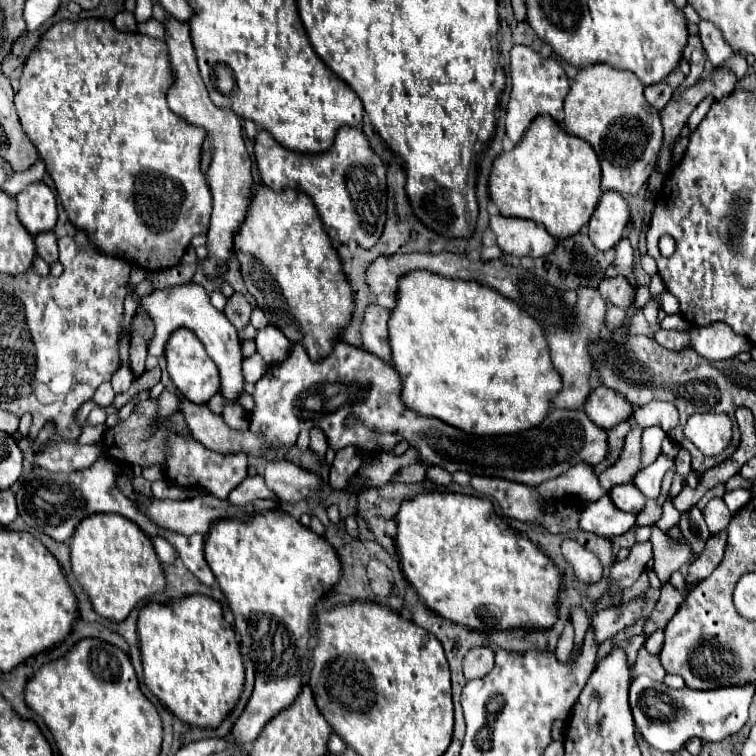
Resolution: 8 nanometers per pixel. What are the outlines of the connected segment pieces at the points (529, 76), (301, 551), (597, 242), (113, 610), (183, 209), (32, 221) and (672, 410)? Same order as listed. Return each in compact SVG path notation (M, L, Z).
M514 46L510 56L512 56L512 64L510 64L512 94L510 94L508 112L506 112L506 134L514 144L518 144L522 140L524 132L528 130L530 122L538 114L548 114L556 122L564 120L562 104L570 90L570 84L568 84L568 78L564 74L562 66L554 58L544 58L528 46Z
M268 510L254 516L248 522L238 520L218 520L212 524L204 542L206 560L234 612L234 630L240 636L240 644L256 666L256 686L246 704L246 710L236 720L232 728L232 738L246 750L262 728L274 714L286 710L302 690L306 674L310 672L310 624L312 610L316 602L326 596L340 580L342 566L336 550L326 542L326 538L314 534L310 528L302 526L300 520L286 512Z
M604 192L588 224L588 236L598 250L610 250L624 236L628 222L630 210L626 200L616 192Z
M94 514L80 522L70 540L72 572L88 592L94 610L114 622L128 618L132 608L158 592L164 592L166 578L152 546L152 538L120 514Z
M62 20L58 24L54 24L40 40L40 46L30 54L30 58L24 64L24 72L20 78L20 92L16 94L14 102L16 102L16 110L18 116L22 120L24 132L28 134L30 142L38 148L40 158L46 164L48 174L52 176L58 196L64 204L64 210L68 214L68 220L74 224L76 230L82 230L90 244L108 256L116 256L122 258L126 262L130 262L132 266L138 266L146 272L154 272L154 270L168 270L168 268L176 268L182 262L182 256L186 252L186 248L190 246L190 240L196 234L204 234L208 232L208 222L210 222L210 210L212 210L212 194L208 188L208 182L200 170L200 152L202 152L202 144L206 140L206 130L200 126L194 126L190 122L186 122L182 116L176 116L168 104L166 104L166 92L172 86L172 66L170 66L170 58L168 58L168 46L166 42L158 40L158 38L150 38L138 32L132 34L124 34L118 32L112 22L108 20Z
M34 182L18 196L18 218L30 230L32 236L48 232L56 226L58 208L56 196L44 182Z
M652 400L634 412L634 422L640 428L660 426L668 434L672 428L678 426L678 410L676 406L670 406L670 402Z

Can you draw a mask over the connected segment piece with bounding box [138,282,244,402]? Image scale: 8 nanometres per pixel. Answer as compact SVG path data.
M194 282L182 284L180 288L166 288L166 290L156 290L150 296L138 298L138 304L148 310L152 322L154 322L154 336L148 342L148 354L160 358L164 354L164 346L170 338L170 334L178 328L188 328L192 330L200 342L204 344L208 356L214 360L214 364L220 370L220 392L228 402L238 402L240 394L244 392L244 376L242 376L242 346L238 338L238 330L230 324L230 320L220 314L212 304L206 294L206 290Z

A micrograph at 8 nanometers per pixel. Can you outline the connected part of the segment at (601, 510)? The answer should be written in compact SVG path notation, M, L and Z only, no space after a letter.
M604 496L604 498L588 504L588 508L584 508L580 528L586 532L592 532L596 536L602 536L602 538L612 538L612 536L626 534L634 524L636 524L634 514L616 510L612 500L608 496Z

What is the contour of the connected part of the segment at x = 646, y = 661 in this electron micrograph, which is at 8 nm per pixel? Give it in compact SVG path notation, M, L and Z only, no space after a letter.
M640 648L638 660L634 666L634 676L640 676L640 674L648 674L652 680L658 680L658 682L666 676L658 654L650 654L650 652L646 652L646 648Z

